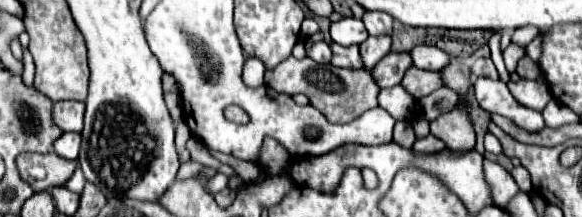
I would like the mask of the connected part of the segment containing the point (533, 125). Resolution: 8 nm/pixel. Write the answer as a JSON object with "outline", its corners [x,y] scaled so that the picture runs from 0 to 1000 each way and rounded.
{"outline":[[[823,355],[816,373],[816,438],[820,438],[823,484],[833,512],[864,530],[890,581],[893,581],[892,558],[895,558],[895,576],[905,585],[909,604],[926,604],[936,576],[930,521],[888,475],[881,456],[881,438],[875,429],[871,392],[857,364],[851,373],[851,364],[840,364],[840,355]]]}

